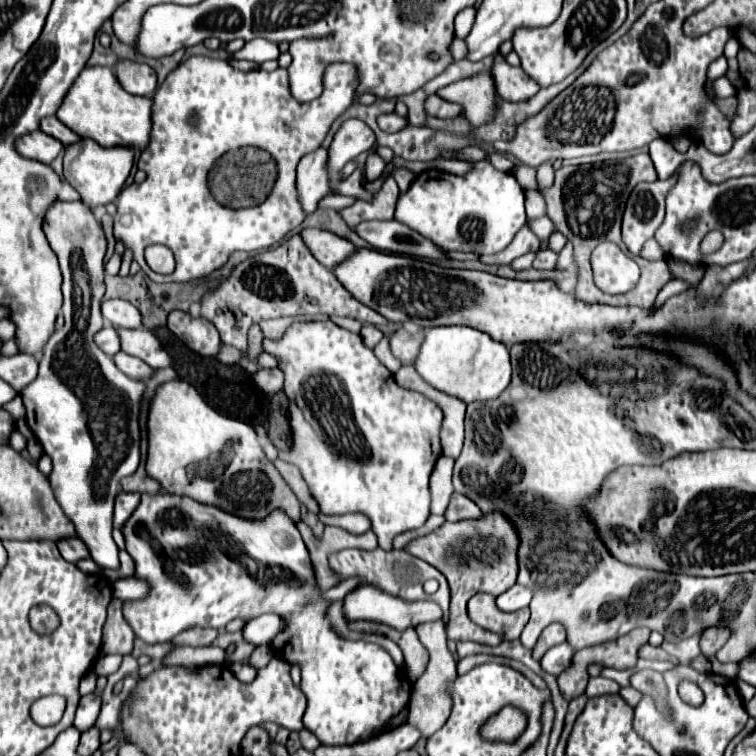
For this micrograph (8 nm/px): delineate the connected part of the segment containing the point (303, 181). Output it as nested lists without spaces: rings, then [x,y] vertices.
[[[317,148],[305,154],[297,166],[297,188],[305,214],[317,210],[317,202],[329,194],[327,174],[327,148]]]

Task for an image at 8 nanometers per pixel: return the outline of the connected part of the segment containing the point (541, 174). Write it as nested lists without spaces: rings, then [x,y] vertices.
[[[543,164],[539,170],[537,170],[537,186],[539,186],[539,192],[543,194],[543,190],[553,182],[553,164]]]

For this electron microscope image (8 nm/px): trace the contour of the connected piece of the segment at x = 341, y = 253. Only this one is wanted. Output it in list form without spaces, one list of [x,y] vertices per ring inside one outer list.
[[[303,228],[301,238],[305,240],[309,252],[313,252],[313,258],[329,270],[333,270],[335,264],[343,262],[351,252],[355,252],[355,246],[349,240],[339,238],[337,234],[327,230]]]

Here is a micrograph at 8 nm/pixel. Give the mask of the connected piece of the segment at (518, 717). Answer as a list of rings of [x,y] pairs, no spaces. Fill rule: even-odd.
[[[503,708],[499,714],[495,714],[485,726],[483,726],[483,736],[489,740],[515,740],[523,730],[525,730],[525,714],[517,708]]]

